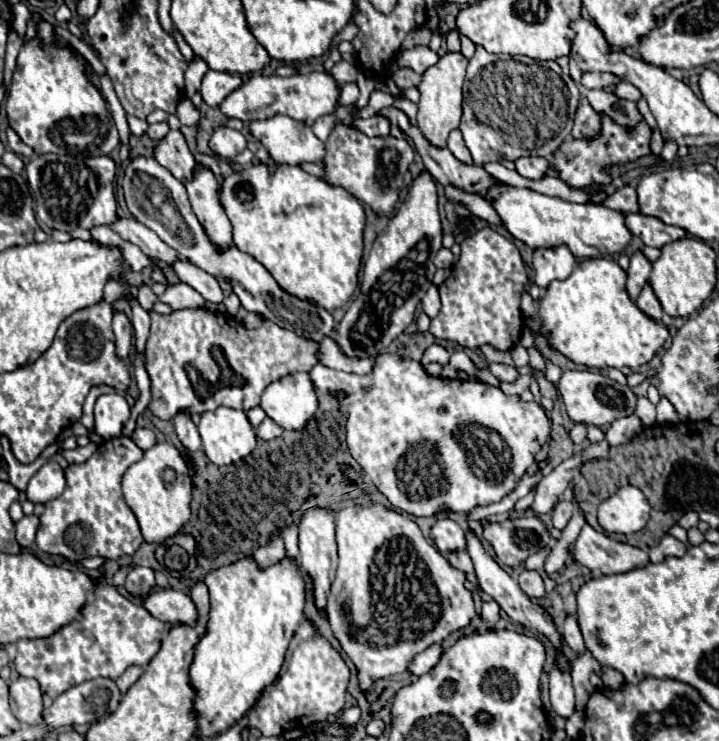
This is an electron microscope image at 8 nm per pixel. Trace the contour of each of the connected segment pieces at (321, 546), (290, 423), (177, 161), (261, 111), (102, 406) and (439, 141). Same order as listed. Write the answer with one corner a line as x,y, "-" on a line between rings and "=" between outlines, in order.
305,504
305,516
299,524
299,564
301,570
311,578
313,582
313,600
315,608
319,612
325,612
327,608
327,594
331,590
331,582
335,578
337,568
337,544
335,544
335,520
333,514
321,508
315,508
313,504
=
297,372
267,386
261,396
261,408
287,430
303,428
317,410
317,394
309,374
=
179,130
169,131
163,142
155,142
153,158
165,166
180,181
191,180
194,175
195,158
190,153
183,134
=
311,72
311,74
295,74
295,76
263,76
253,74
247,84
233,90
221,104
221,112
229,118
239,118
243,122
263,120
271,118
275,114
291,116
293,120
299,120
307,126
311,126
317,118
325,114
333,114
337,110
337,98
339,98
339,86
327,72
=
103,394
95,402
95,420
93,430
87,430
85,426
73,426
75,436
87,436
91,432
99,434
103,440
121,436
125,422
131,416
131,406
125,396
121,394
=
447,52
439,58
435,66
431,66
423,74
423,82
419,86
421,100
419,100
419,112
417,112
417,124
425,138
435,146
445,146
447,136
453,128
459,126
461,120
461,86
465,80
467,70
467,58
461,52

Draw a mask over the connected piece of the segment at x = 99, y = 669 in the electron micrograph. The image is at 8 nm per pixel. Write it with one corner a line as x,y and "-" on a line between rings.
105,584
91,594
87,606
83,608
83,620
63,626
49,638
19,640
15,668
19,676
35,678
43,694
57,698
85,680
99,676
115,680
133,664
149,664
161,648
165,630
167,624
147,614
141,602
131,602
121,596
115,586

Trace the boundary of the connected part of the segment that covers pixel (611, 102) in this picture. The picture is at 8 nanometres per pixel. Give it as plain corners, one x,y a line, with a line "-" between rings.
589,90
587,98
595,112
607,114
615,124
627,126
627,130
633,130
639,122
643,122
643,116
635,102
627,102
609,90

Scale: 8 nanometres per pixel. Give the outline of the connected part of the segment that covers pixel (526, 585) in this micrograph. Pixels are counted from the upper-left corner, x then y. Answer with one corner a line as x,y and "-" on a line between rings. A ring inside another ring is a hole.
523,570
523,572
519,574
519,586
521,586
521,590
523,590
529,598
541,598
541,596
545,596
543,580
541,580
539,572
535,572
535,570

